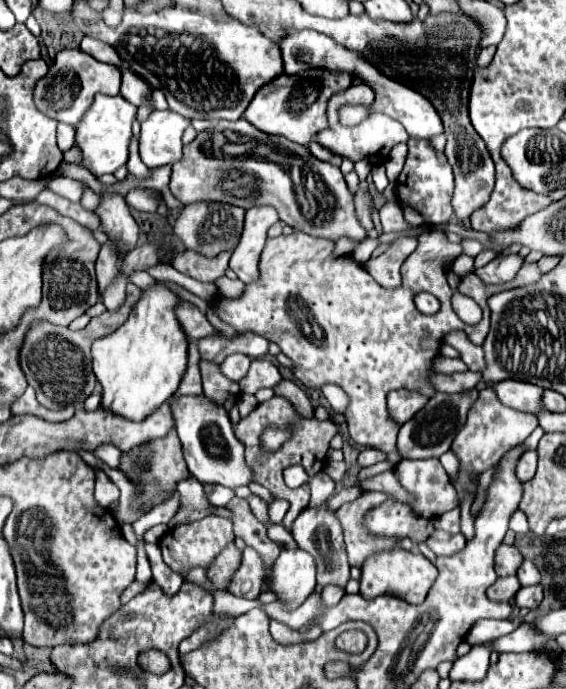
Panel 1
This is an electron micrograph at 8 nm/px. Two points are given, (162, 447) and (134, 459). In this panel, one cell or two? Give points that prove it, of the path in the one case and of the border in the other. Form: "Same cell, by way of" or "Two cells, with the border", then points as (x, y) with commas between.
Same cell, by way of (146, 452)

